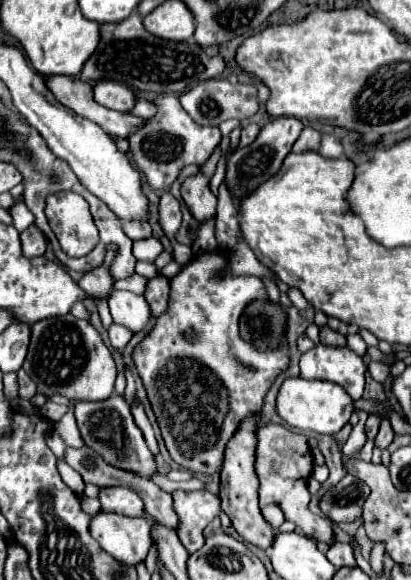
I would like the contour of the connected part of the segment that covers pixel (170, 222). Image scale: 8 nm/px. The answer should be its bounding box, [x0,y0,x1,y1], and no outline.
[159,191,183,237]

